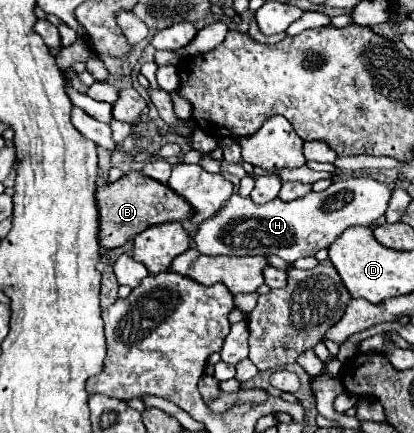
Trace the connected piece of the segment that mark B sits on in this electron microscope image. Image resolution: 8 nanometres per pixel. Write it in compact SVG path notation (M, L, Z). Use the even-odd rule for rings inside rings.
M127 173L117 183L109 183L97 189L97 205L99 205L99 245L103 251L121 247L125 241L133 239L137 233L145 231L155 223L167 221L185 221L195 215L191 205L179 197L179 193L167 189L167 185L143 177L141 173Z

